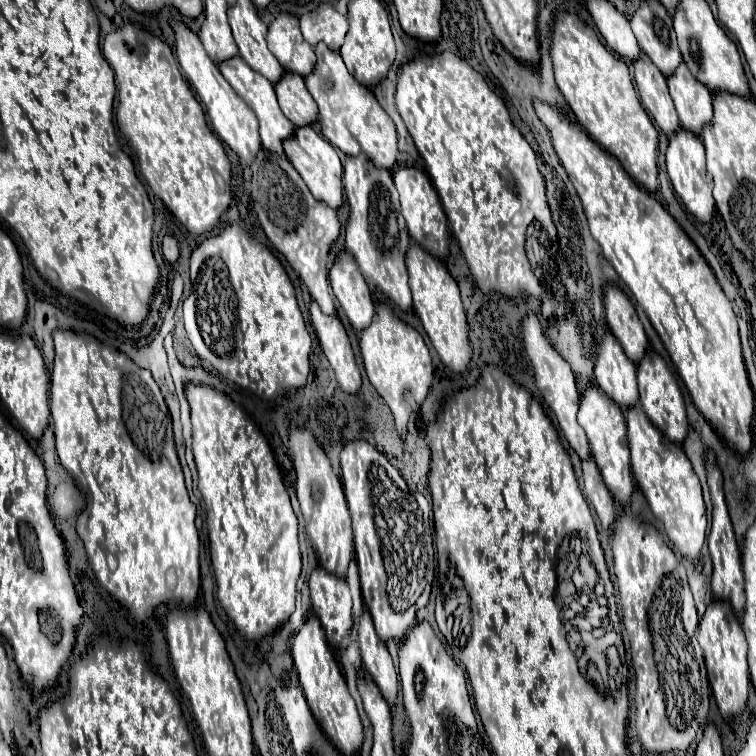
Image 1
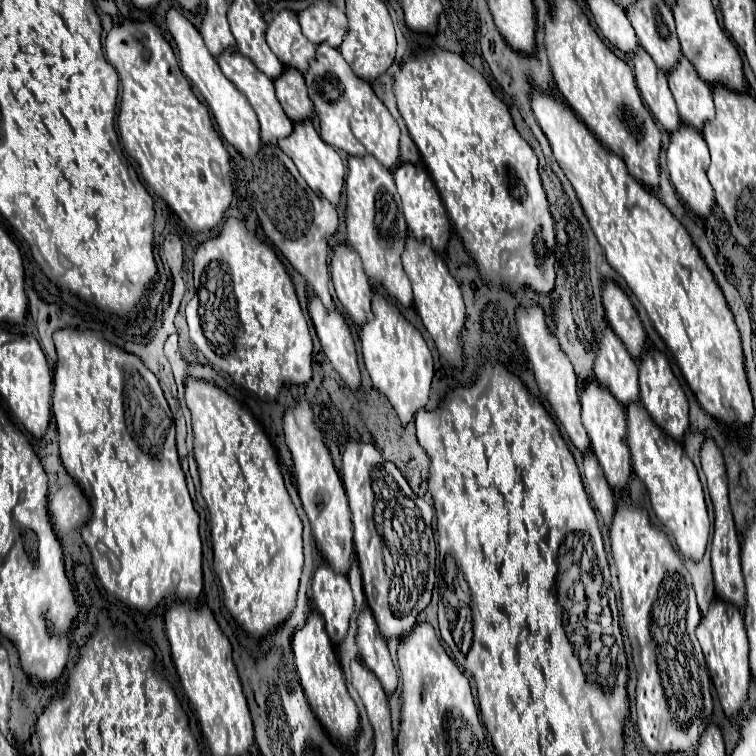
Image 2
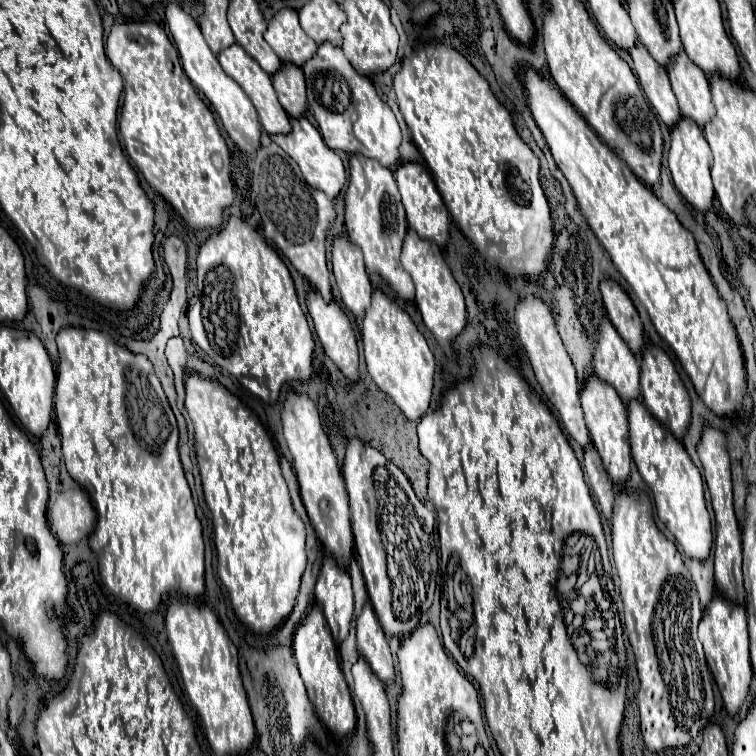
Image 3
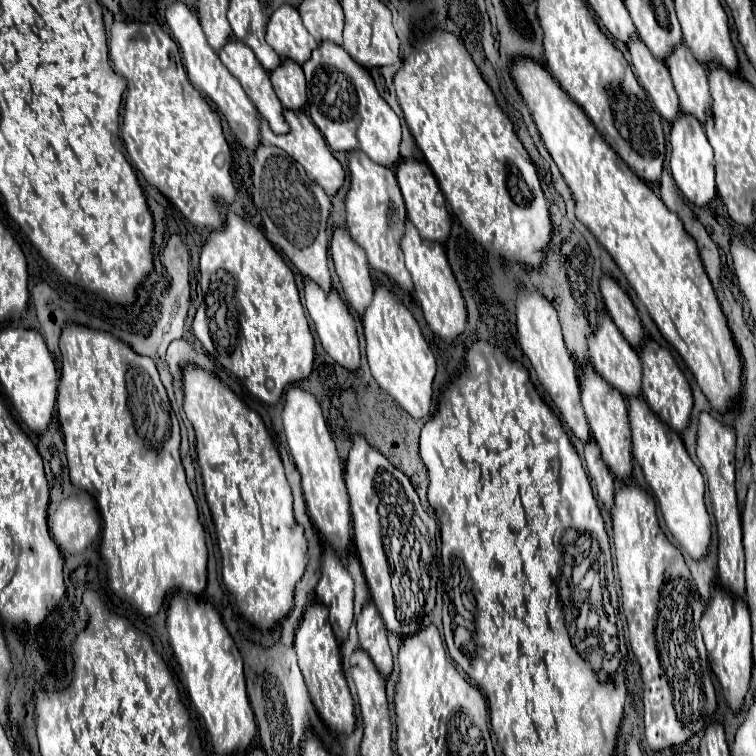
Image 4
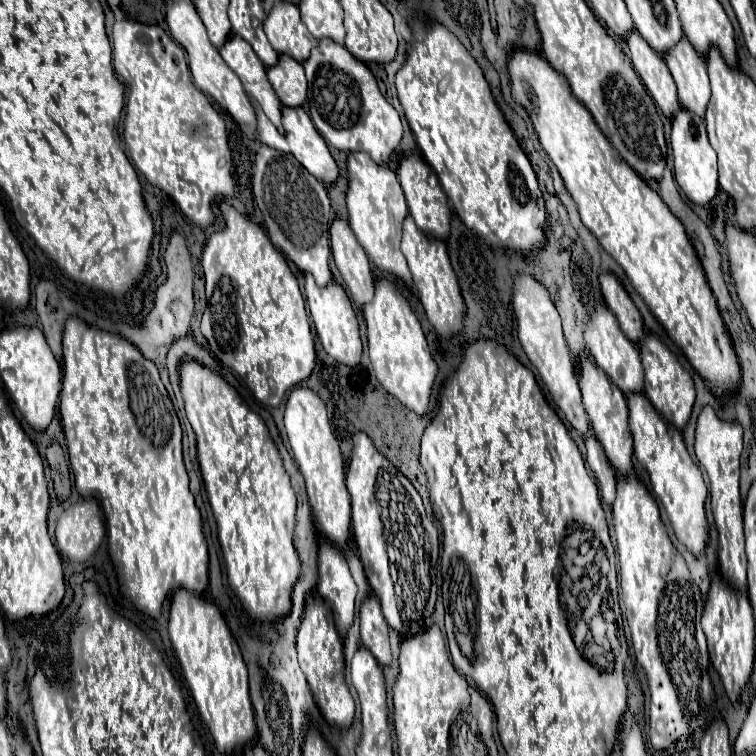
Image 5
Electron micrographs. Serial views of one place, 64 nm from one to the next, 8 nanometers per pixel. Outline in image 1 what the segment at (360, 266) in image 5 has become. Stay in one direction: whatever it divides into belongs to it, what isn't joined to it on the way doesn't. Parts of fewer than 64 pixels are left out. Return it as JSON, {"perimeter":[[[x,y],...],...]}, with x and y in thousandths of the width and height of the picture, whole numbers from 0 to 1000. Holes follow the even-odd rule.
{"perimeter":[[[452,333],[437,354],[439,384],[458,413],[468,437],[481,437],[495,418],[495,402],[489,381],[474,357],[471,344],[460,333]]]}

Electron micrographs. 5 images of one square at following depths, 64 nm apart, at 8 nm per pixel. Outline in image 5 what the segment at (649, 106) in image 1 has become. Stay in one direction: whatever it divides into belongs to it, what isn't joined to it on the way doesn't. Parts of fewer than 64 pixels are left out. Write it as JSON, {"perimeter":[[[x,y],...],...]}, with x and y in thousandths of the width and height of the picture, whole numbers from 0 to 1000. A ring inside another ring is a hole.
{"perimeter":[[[836,42],[828,56],[833,61],[836,87],[849,111],[865,130],[868,140],[878,148],[878,153],[889,156],[899,143],[899,135],[894,127],[894,111],[889,111],[889,98],[884,95],[878,77],[862,69],[862,63],[857,63],[854,53],[844,42]]]}

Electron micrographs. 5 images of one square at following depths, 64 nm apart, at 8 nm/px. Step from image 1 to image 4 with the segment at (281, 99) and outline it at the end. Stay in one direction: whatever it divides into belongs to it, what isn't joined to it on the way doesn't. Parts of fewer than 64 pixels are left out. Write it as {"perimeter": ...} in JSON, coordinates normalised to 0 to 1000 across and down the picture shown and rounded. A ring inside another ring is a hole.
{"perimeter":[[[373,79],[373,85],[357,95],[360,114],[381,146],[399,146],[405,138],[405,106],[399,87],[386,79]]]}

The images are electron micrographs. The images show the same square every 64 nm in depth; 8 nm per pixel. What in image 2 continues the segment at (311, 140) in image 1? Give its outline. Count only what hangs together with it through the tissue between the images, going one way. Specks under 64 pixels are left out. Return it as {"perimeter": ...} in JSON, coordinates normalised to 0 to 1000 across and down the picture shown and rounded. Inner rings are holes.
{"perimeter":[[[392,161],[389,164],[389,175],[381,183],[368,185],[368,193],[376,198],[376,204],[381,204],[386,209],[386,214],[392,217],[394,228],[399,230],[399,235],[405,238],[405,243],[423,259],[429,259],[437,270],[447,270],[450,267],[450,257],[455,249],[455,233],[458,233],[458,222],[447,206],[447,201],[431,190],[423,177],[415,172],[413,161]]]}

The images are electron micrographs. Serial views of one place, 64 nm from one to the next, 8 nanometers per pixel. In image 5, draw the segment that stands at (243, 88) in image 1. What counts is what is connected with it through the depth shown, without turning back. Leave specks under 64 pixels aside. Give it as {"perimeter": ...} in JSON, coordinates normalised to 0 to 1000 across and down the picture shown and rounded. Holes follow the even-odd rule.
{"perimeter":[[[304,48],[299,58],[291,63],[291,74],[317,103],[325,124],[344,138],[344,143],[357,156],[357,161],[368,169],[368,175],[376,175],[370,164],[370,143],[373,143],[370,132],[365,122],[360,122],[360,114],[354,111],[349,85],[344,85],[339,69],[328,63],[328,56],[317,48]]]}

